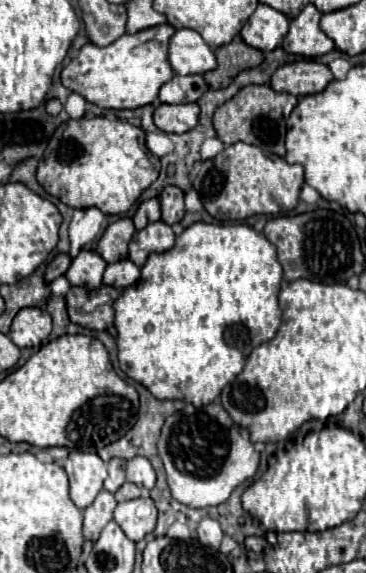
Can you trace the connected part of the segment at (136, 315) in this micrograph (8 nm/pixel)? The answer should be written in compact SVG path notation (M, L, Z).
M195 222L189 228L183 230L181 236L177 236L175 246L167 252L161 254L151 254L141 268L141 278L123 290L123 294L115 300L115 328L117 328L117 358L119 358L119 368L133 378L135 382L143 384L157 400L183 400L187 404L193 404L195 408L203 404L211 404L221 390L235 380L235 376L243 370L247 356L251 350L267 340L271 340L277 334L277 328L281 324L281 310L277 304L277 294L279 294L279 284L281 284L281 264L277 262L277 252L275 246L265 238L263 232L255 232L253 228L245 224L205 224L205 222Z

